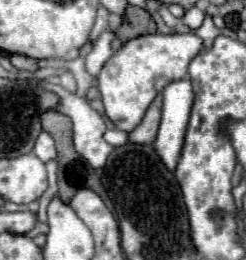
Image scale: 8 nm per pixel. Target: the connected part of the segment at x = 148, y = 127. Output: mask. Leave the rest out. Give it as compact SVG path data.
M158 95L152 101L142 123L130 133L130 143L152 143L156 139L158 125L160 125L160 109L162 109L162 95Z

